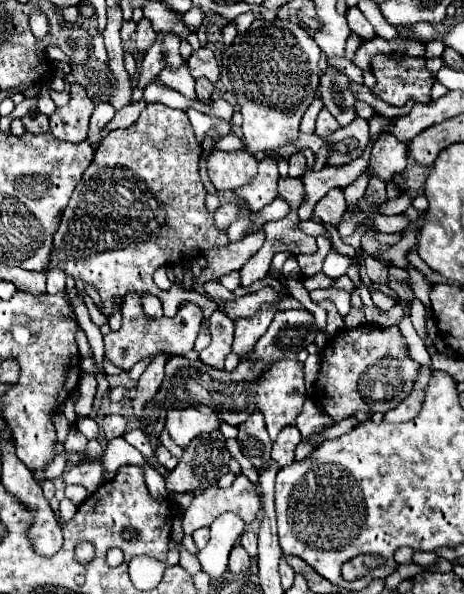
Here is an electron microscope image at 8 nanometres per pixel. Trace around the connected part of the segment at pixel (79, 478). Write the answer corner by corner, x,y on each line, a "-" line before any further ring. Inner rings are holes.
101,459
80,463
63,475
67,485
83,485
89,493
93,493
103,483
103,467

